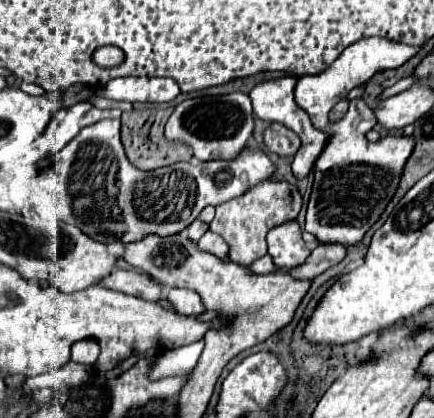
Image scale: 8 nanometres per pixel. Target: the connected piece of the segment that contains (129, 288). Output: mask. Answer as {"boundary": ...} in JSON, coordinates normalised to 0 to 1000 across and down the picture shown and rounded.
{"boundary":[[[263,644],[253,653],[253,663],[244,658],[240,667],[230,667],[235,687],[290,701],[290,706],[309,706],[323,711],[332,720],[364,720],[378,711],[373,682],[359,677],[355,667],[346,667],[336,653],[327,648],[286,648],[286,644]]]}

